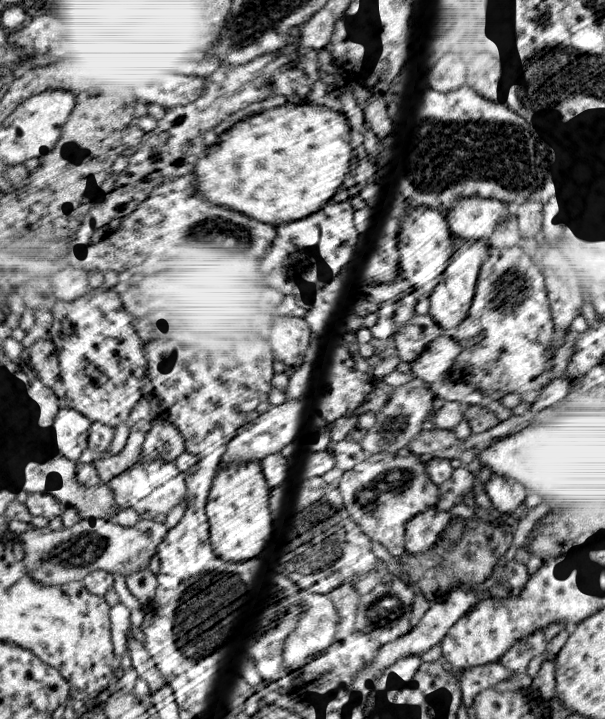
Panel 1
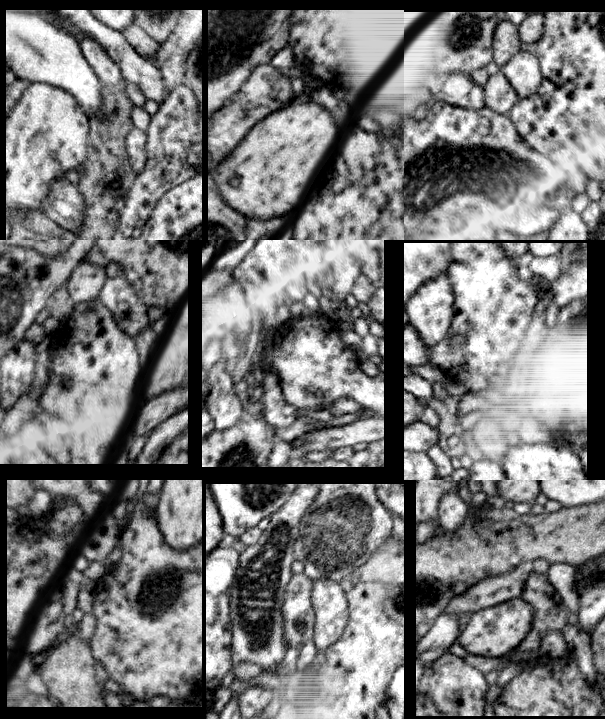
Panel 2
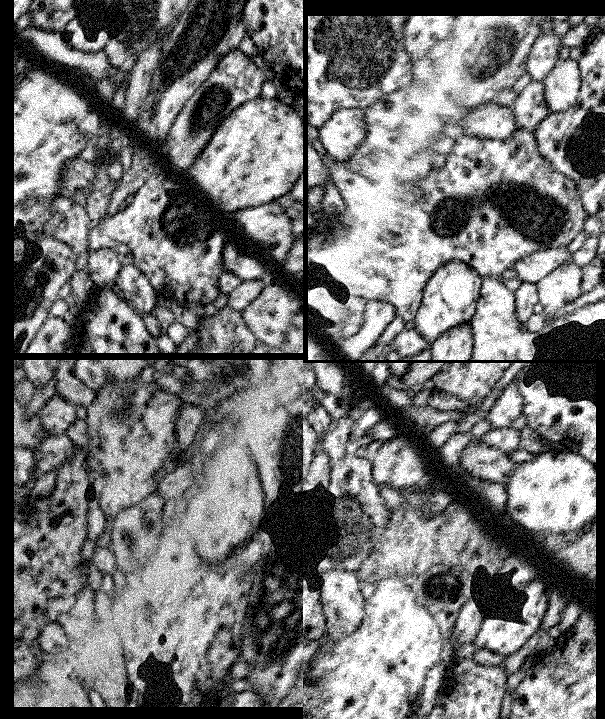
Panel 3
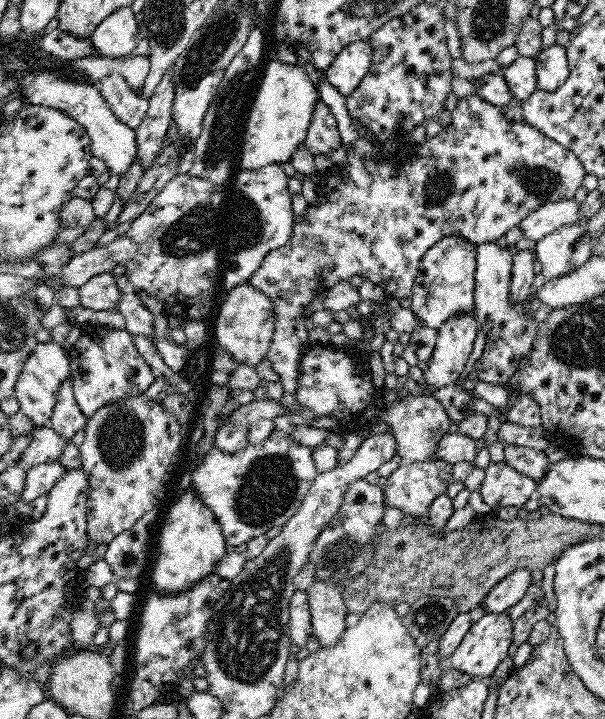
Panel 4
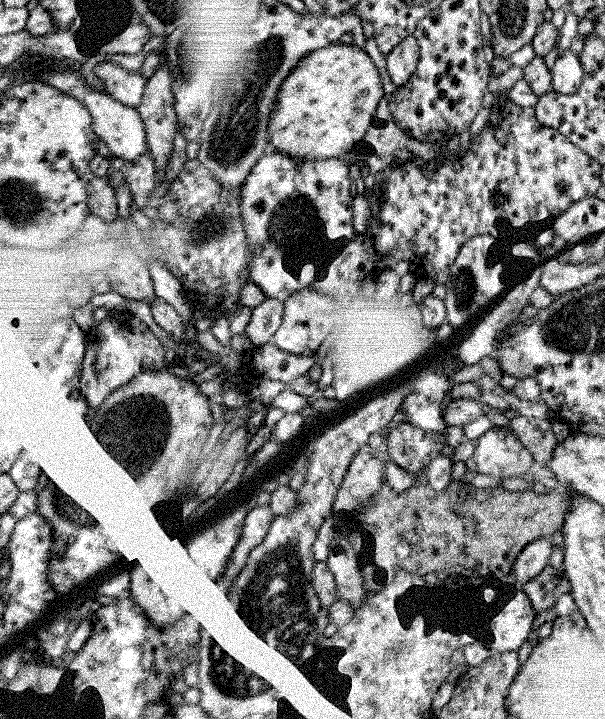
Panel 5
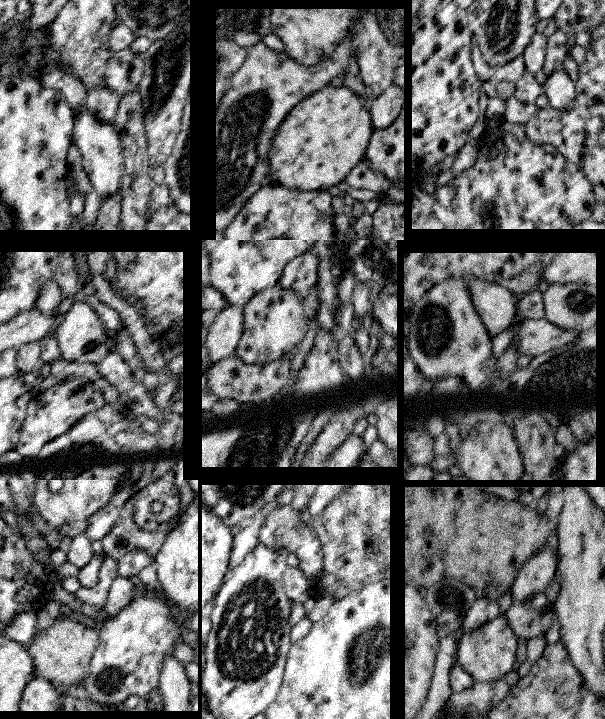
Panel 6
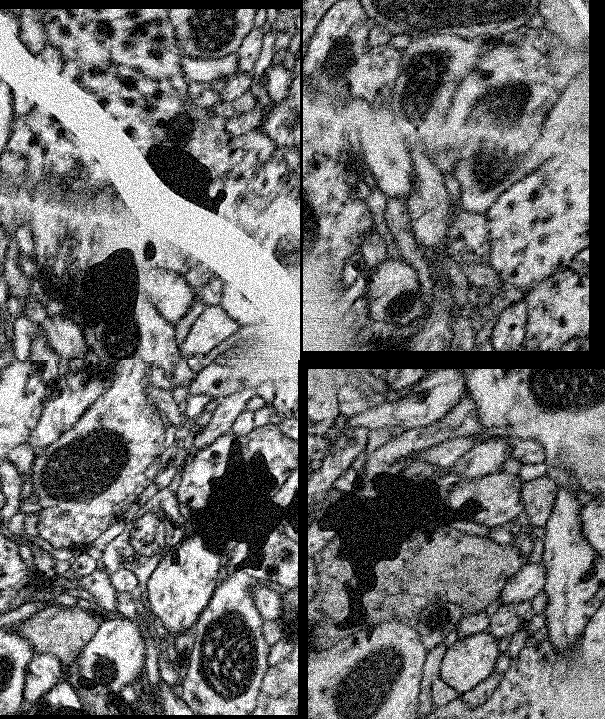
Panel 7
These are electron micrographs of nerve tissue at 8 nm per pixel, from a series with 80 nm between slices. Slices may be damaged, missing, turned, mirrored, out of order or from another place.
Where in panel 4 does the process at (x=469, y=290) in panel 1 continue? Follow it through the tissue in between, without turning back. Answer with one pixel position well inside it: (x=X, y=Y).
(x=454, y=341)

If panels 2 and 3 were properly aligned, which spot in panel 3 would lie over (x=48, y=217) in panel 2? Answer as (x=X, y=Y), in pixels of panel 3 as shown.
(x=50, y=184)

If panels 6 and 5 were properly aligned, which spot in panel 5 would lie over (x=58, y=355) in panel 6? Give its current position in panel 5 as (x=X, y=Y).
(x=114, y=293)

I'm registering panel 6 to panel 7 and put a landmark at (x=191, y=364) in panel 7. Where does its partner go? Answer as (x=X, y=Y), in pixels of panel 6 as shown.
(x=207, y=356)

